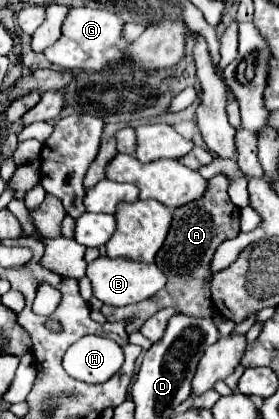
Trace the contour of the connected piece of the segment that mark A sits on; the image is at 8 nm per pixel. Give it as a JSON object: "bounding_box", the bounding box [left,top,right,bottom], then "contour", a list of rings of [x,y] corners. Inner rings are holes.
{"bounding_box":[100,175,240,331],"contour":[[[216,175],[214,179],[208,181],[208,191],[202,199],[174,209],[174,223],[170,227],[170,233],[166,237],[166,243],[162,251],[156,255],[158,267],[166,271],[168,283],[166,287],[154,295],[154,299],[148,299],[140,307],[148,307],[142,311],[128,311],[128,309],[118,309],[118,307],[108,307],[104,305],[100,311],[108,321],[124,321],[126,319],[126,331],[138,331],[142,323],[154,315],[154,311],[160,311],[164,307],[174,307],[176,311],[186,311],[186,315],[202,315],[210,317],[214,315],[212,309],[212,295],[210,295],[210,261],[214,257],[216,247],[232,239],[240,233],[240,209],[230,201],[228,197],[228,177],[226,175]],[[220,221],[220,229],[218,229]]]}

